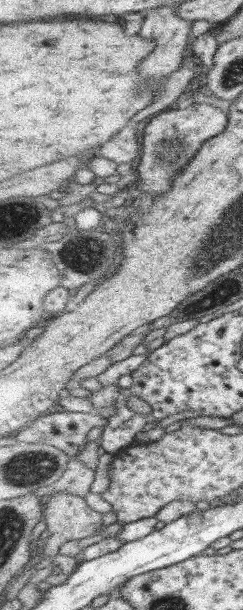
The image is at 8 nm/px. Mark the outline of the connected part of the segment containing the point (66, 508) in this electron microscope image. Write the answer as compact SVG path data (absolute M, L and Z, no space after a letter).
M54 493L44 497L44 522L58 546L95 536L104 530L104 513L92 508L86 498L70 493Z

